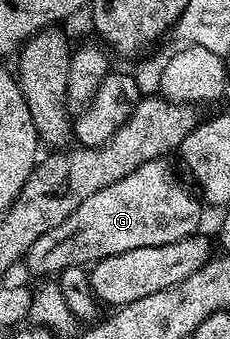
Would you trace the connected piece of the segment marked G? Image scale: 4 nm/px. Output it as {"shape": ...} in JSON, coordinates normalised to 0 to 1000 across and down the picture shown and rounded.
{"shape":[[[691,469],[626,481],[591,493],[574,516],[522,528],[522,540],[483,540],[452,552],[452,563],[417,563],[417,575],[365,587],[365,599],[348,599],[348,611],[330,611],[330,622],[313,622],[313,634],[278,646],[278,658],[226,670],[226,681],[191,681],[191,693],[174,693],[157,717],[139,717],[139,729],[113,743],[104,782],[148,805],[261,811],[317,782],[391,788],[461,758],[522,752],[539,740],[591,740],[591,729],[696,729],[713,717],[765,717],[804,699],[848,696],[865,684],[861,661],[878,652],[883,596],[809,560],[804,540],[774,525],[778,501],[757,501],[730,478],[735,472]]]}

